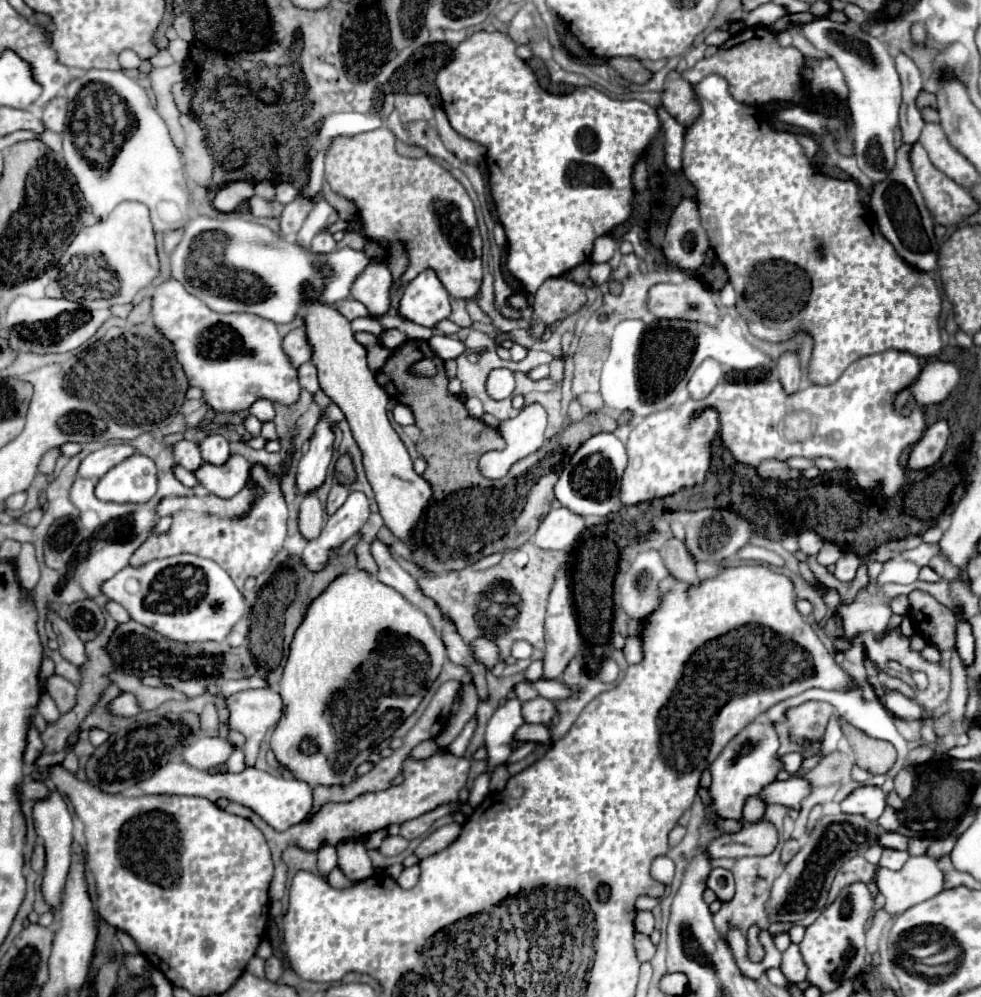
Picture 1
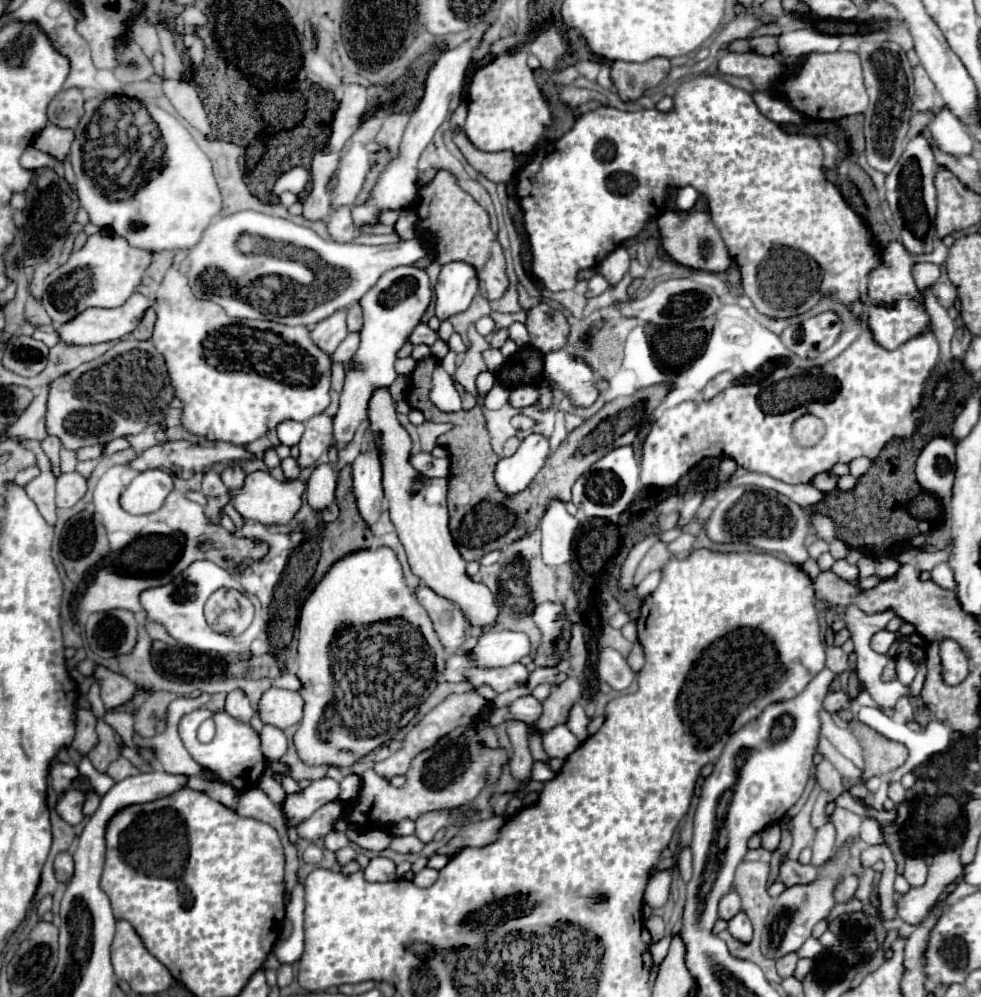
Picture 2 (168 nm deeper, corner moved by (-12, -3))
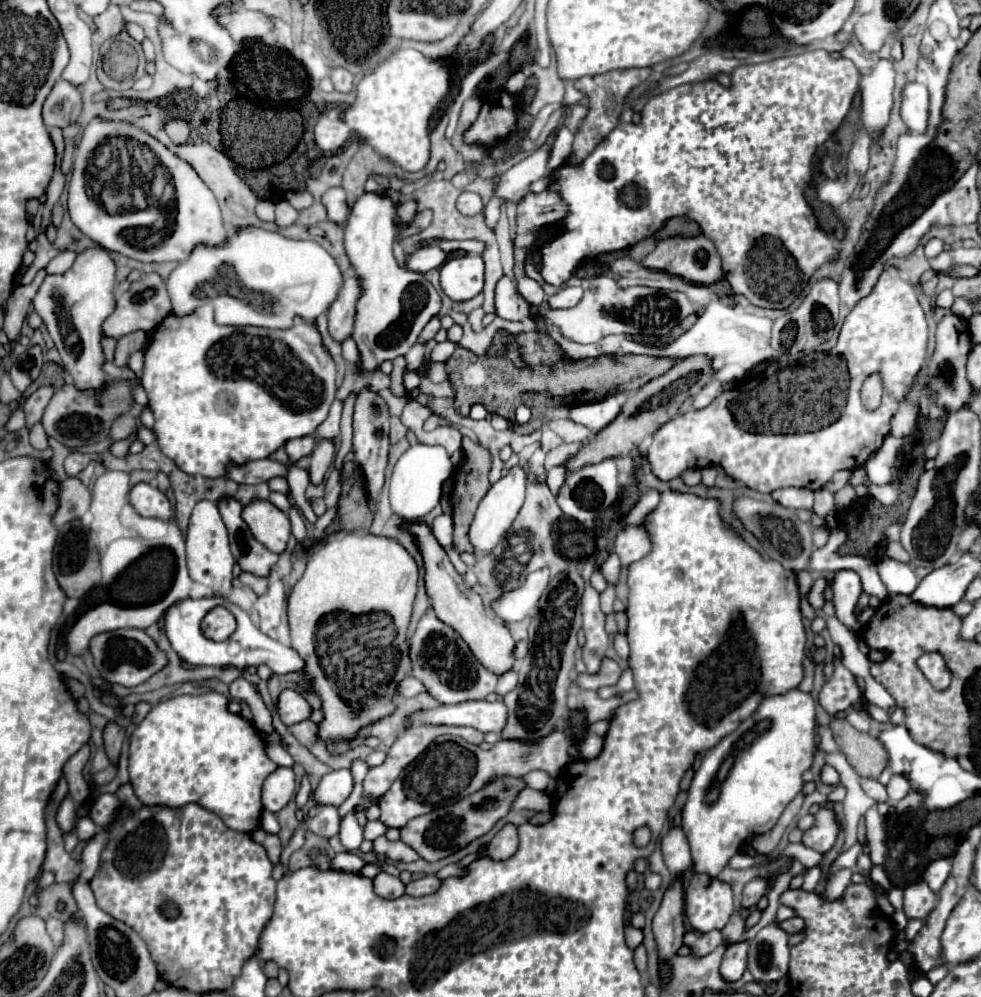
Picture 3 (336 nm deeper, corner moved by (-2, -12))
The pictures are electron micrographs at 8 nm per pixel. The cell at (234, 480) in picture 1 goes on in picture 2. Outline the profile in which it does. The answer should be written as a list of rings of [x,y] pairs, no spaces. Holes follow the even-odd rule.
[[[254,472],[246,478],[246,486],[242,494],[230,494],[232,504],[236,510],[250,522],[258,522],[262,526],[272,526],[272,524],[288,524],[292,518],[298,514],[302,506],[302,494],[306,490],[306,484],[300,480],[292,482],[278,482],[276,478],[270,476],[270,472]]]

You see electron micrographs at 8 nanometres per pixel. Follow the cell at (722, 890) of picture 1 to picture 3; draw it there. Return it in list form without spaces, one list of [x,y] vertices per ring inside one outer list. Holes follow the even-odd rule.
[[[748,941],[730,943],[726,947],[726,953],[722,957],[722,967],[720,967],[720,973],[724,979],[736,981],[742,977],[746,969],[746,951],[748,951]]]

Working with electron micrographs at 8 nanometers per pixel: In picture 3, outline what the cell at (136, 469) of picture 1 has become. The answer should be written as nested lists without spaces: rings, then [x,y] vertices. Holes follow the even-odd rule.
[[[138,483],[130,489],[130,503],[142,517],[158,517],[158,519],[170,519],[172,517],[172,505],[168,497],[148,483]]]

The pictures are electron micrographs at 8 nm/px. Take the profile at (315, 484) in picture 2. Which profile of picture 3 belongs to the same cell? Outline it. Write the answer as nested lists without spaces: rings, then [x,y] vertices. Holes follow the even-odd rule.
[[[326,439],[318,441],[310,455],[310,467],[308,467],[310,483],[314,483],[314,485],[324,483],[324,475],[326,475],[328,467],[332,465],[332,457],[334,457],[334,443],[326,441]]]

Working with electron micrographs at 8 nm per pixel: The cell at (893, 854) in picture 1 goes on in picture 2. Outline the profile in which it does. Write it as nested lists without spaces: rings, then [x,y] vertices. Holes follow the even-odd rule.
[[[906,858],[904,878],[908,880],[908,884],[910,884],[912,888],[924,886],[926,874],[928,874],[928,864],[926,864],[922,858]]]

